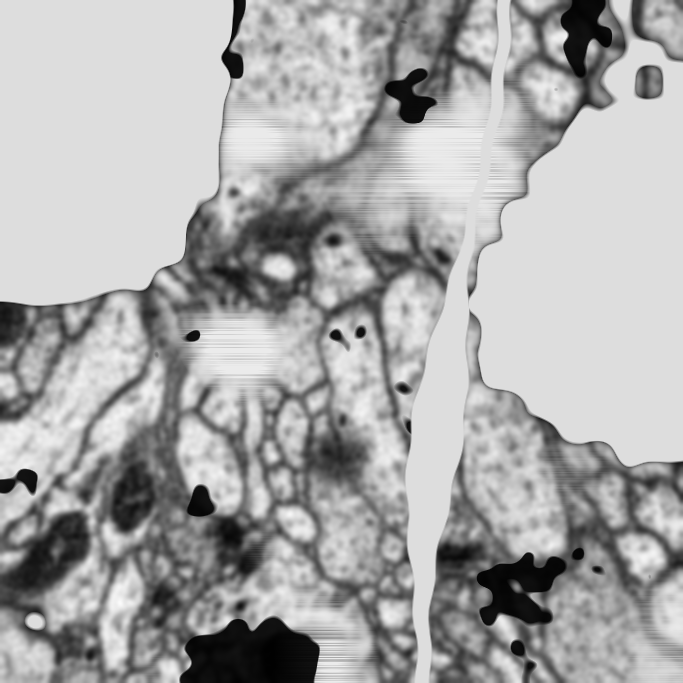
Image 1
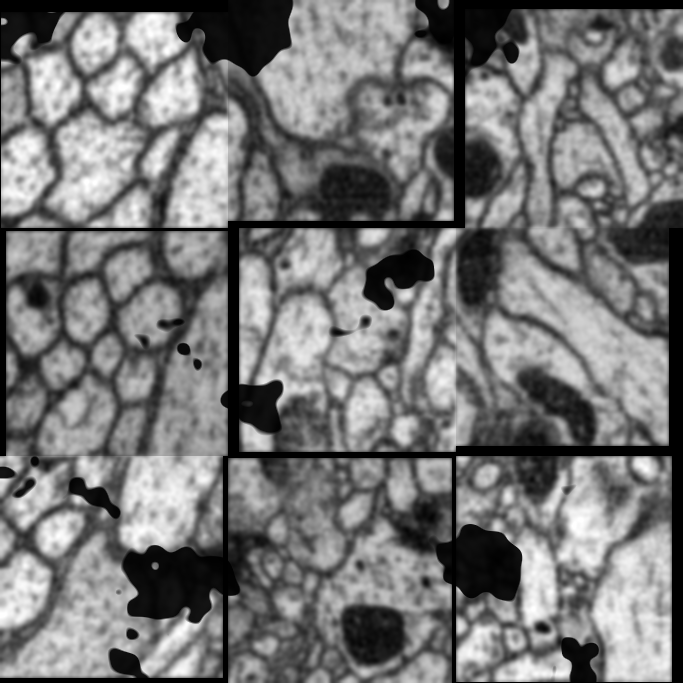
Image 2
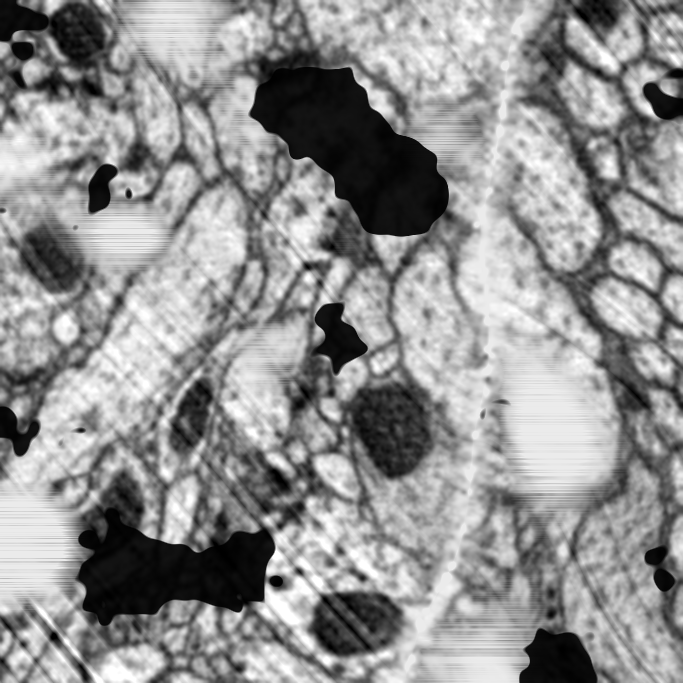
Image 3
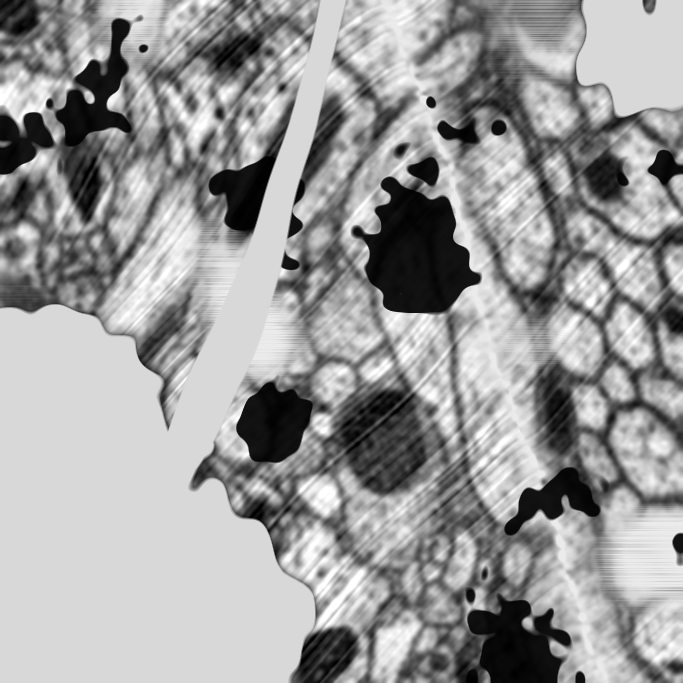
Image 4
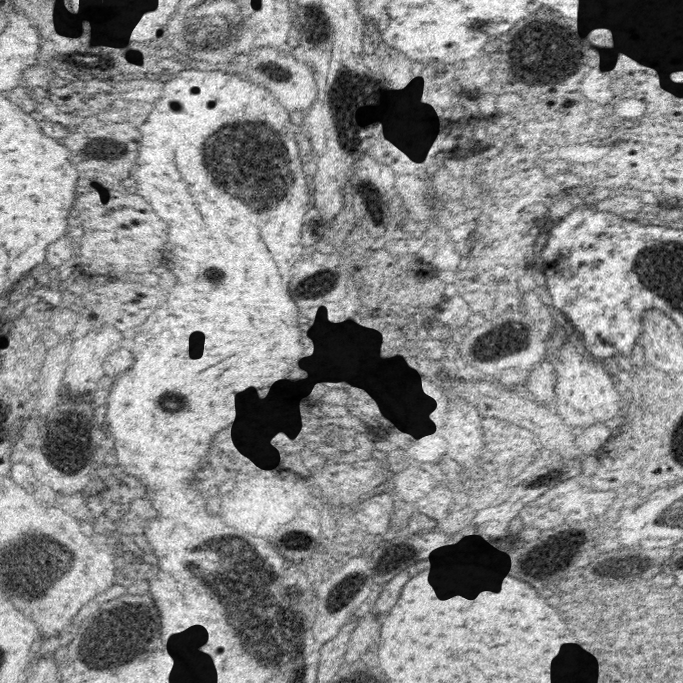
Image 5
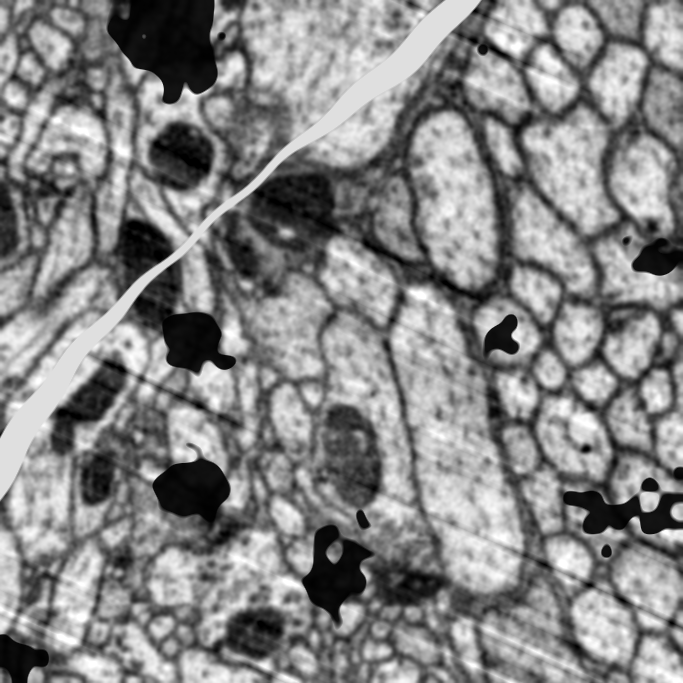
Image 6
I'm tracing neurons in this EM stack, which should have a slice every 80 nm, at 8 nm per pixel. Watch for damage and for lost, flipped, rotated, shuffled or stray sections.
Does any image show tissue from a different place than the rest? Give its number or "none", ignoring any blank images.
5

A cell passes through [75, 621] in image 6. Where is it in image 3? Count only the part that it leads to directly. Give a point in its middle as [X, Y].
[182, 501]

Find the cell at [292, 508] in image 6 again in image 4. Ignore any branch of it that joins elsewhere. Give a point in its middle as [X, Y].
[321, 494]

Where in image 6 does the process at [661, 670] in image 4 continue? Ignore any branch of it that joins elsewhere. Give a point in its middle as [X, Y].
[604, 630]

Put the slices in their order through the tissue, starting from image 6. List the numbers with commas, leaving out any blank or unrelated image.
6, 2, 1, 3, 4

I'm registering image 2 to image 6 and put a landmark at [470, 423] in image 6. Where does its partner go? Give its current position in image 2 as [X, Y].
[182, 403]

